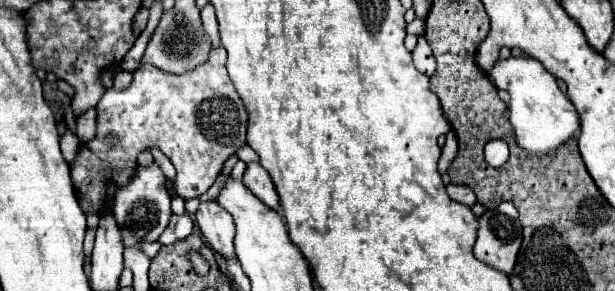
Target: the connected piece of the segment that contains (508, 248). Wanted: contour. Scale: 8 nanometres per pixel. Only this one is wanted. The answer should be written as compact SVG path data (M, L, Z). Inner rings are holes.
M501 202L479 218L479 234L475 242L475 258L511 274L521 248L521 222L511 202Z

